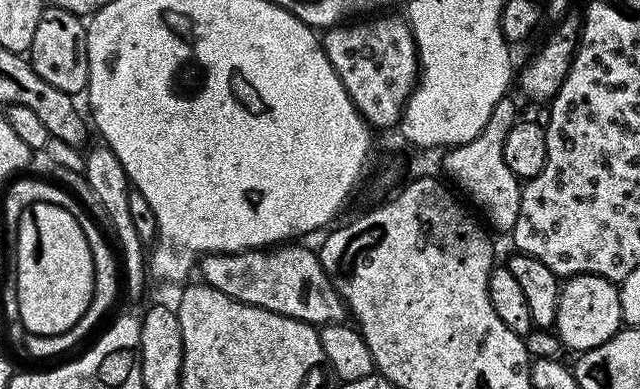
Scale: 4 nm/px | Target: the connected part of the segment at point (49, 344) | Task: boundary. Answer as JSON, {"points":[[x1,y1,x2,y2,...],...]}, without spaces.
{"points":[[48,182,44,186,44,195,48,195,48,203,52,199,56,199,56,205,65,207,65,209,72,212,72,216,76,218,78,225,82,225,82,233,86,233,86,245,90,245,92,264,94,265,94,278,92,280,92,300,90,301,90,305,86,309,86,313,82,313,82,317,69,331,66,333,58,333,57,335,28,335,27,338,25,338,25,349,36,359,52,359,55,355,60,355,63,351,70,350,71,347,77,346,76,348,79,348,81,346,79,343,82,342,92,330,95,332,97,328,101,326,100,318,111,309,112,302,116,299,116,286,118,286,119,283,121,286,122,283,121,276,118,274,118,255,110,239,110,244,108,244,108,239,104,236,104,234,106,234,105,228,98,226,96,218,87,214,84,208,79,206,76,200,73,199,63,187]]}

